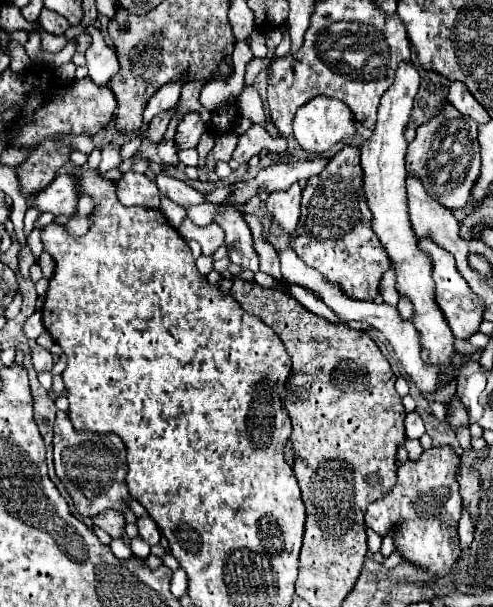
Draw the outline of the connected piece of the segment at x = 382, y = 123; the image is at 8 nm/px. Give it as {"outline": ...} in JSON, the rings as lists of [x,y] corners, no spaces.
{"outline":[[[402,61],[396,69],[396,79],[392,87],[384,93],[380,107],[378,107],[378,123],[374,129],[374,135],[360,147],[362,151],[362,169],[364,169],[364,191],[366,201],[372,211],[372,227],[382,245],[386,247],[386,253],[390,261],[396,265],[396,287],[398,293],[408,297],[414,303],[414,325],[422,335],[422,359],[426,363],[440,363],[448,365],[450,355],[454,353],[454,335],[450,333],[450,327],[438,309],[434,301],[434,281],[430,275],[430,257],[424,255],[418,249],[418,237],[412,231],[410,215],[406,207],[406,139],[404,129],[410,119],[412,103],[420,87],[420,73],[412,65],[412,61]]]}

